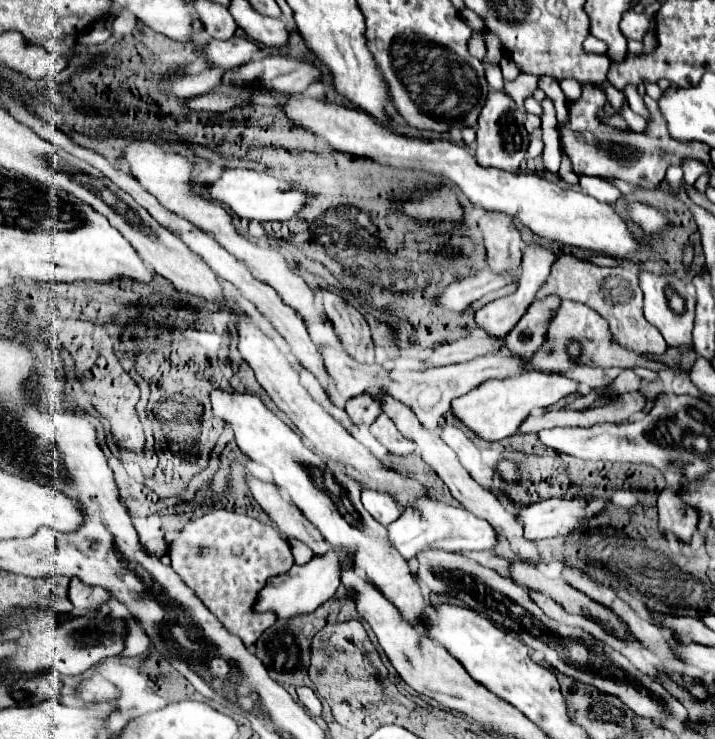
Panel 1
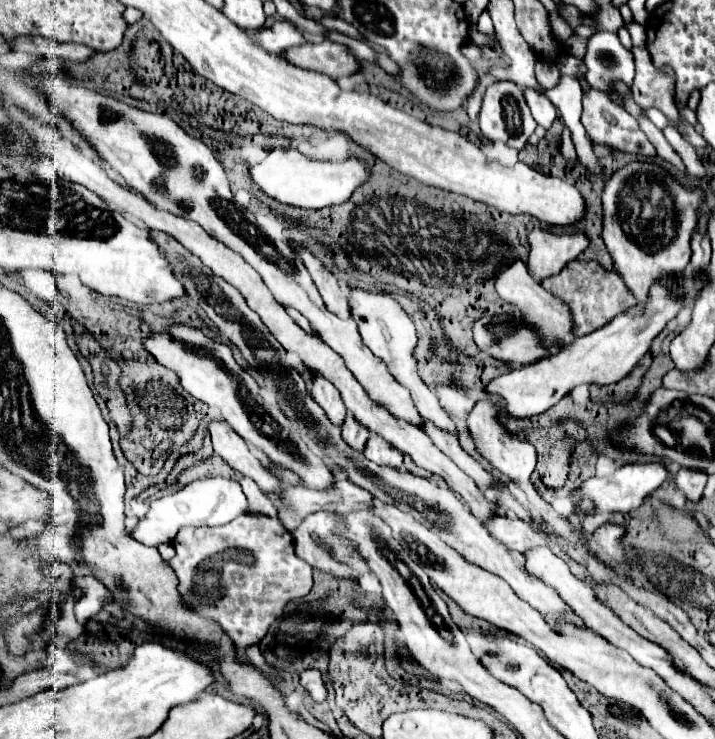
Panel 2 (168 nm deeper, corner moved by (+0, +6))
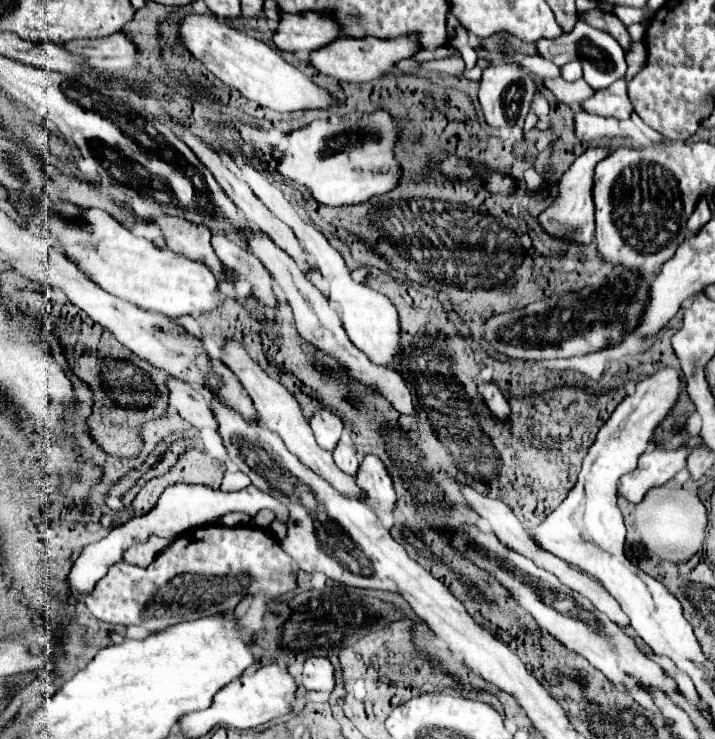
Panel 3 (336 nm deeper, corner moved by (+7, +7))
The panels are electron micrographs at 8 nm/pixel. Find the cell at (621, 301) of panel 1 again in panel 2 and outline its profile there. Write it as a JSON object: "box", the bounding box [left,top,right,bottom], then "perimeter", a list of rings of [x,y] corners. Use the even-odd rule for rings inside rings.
{"box":[542,260,636,336],"perimeter":[[[574,260],[556,276],[542,280],[544,290],[548,290],[554,298],[560,298],[572,310],[572,334],[584,336],[600,326],[608,324],[616,314],[624,312],[628,306],[636,304],[636,298],[624,286],[622,278],[616,272],[604,272],[596,262]]]}

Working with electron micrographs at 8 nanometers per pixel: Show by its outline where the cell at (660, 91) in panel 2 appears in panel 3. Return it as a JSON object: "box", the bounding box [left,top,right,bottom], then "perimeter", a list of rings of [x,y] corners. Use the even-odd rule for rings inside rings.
{"box":[625,43,647,83],"perimeter":[[[631,43],[629,45],[629,51],[625,51],[625,57],[627,57],[627,75],[625,75],[625,81],[629,83],[645,65],[645,57],[647,57],[647,51],[645,51],[645,45],[643,43]]]}

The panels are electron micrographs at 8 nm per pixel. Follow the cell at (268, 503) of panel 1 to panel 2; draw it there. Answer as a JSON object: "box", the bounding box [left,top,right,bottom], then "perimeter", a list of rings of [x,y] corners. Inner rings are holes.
{"box":[208,422,282,492],"perimeter":[[[212,422],[208,426],[208,432],[212,436],[214,452],[222,456],[230,468],[238,470],[244,476],[250,476],[264,492],[282,490],[280,480],[276,480],[276,476],[272,476],[260,464],[260,460],[250,452],[246,442],[226,422]]]}

